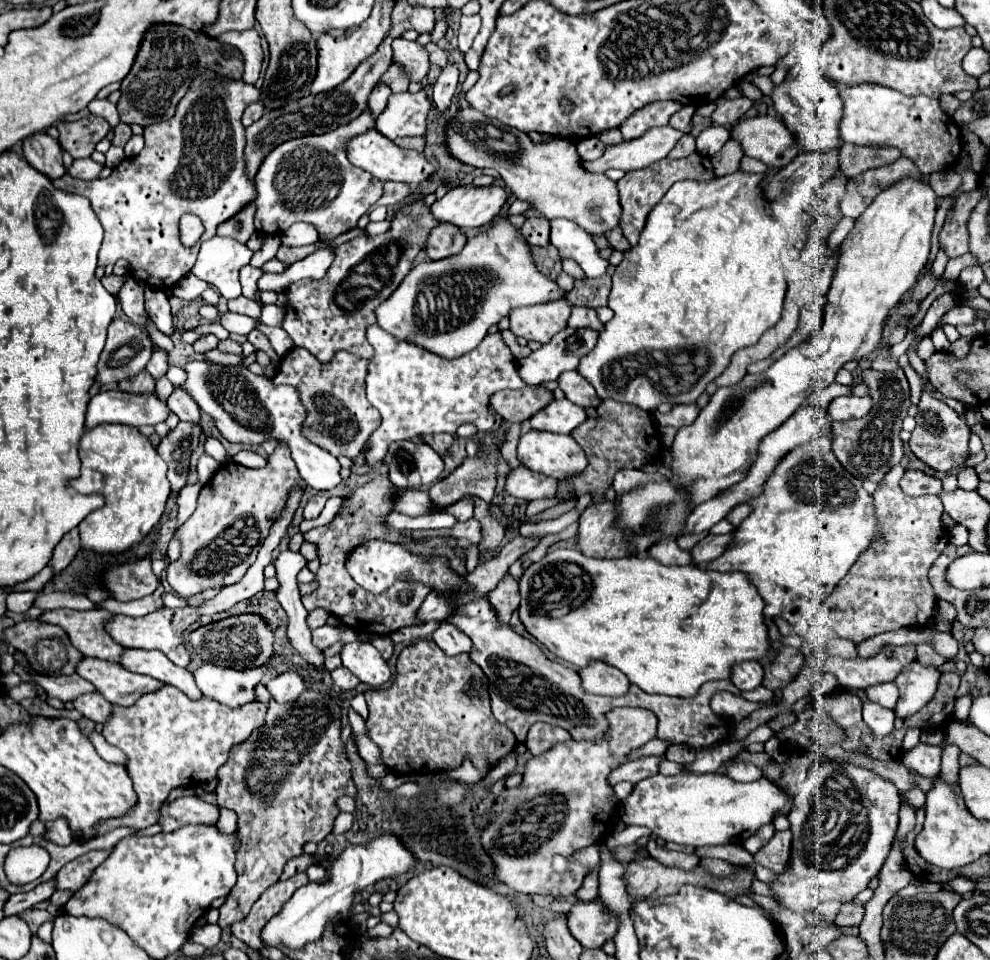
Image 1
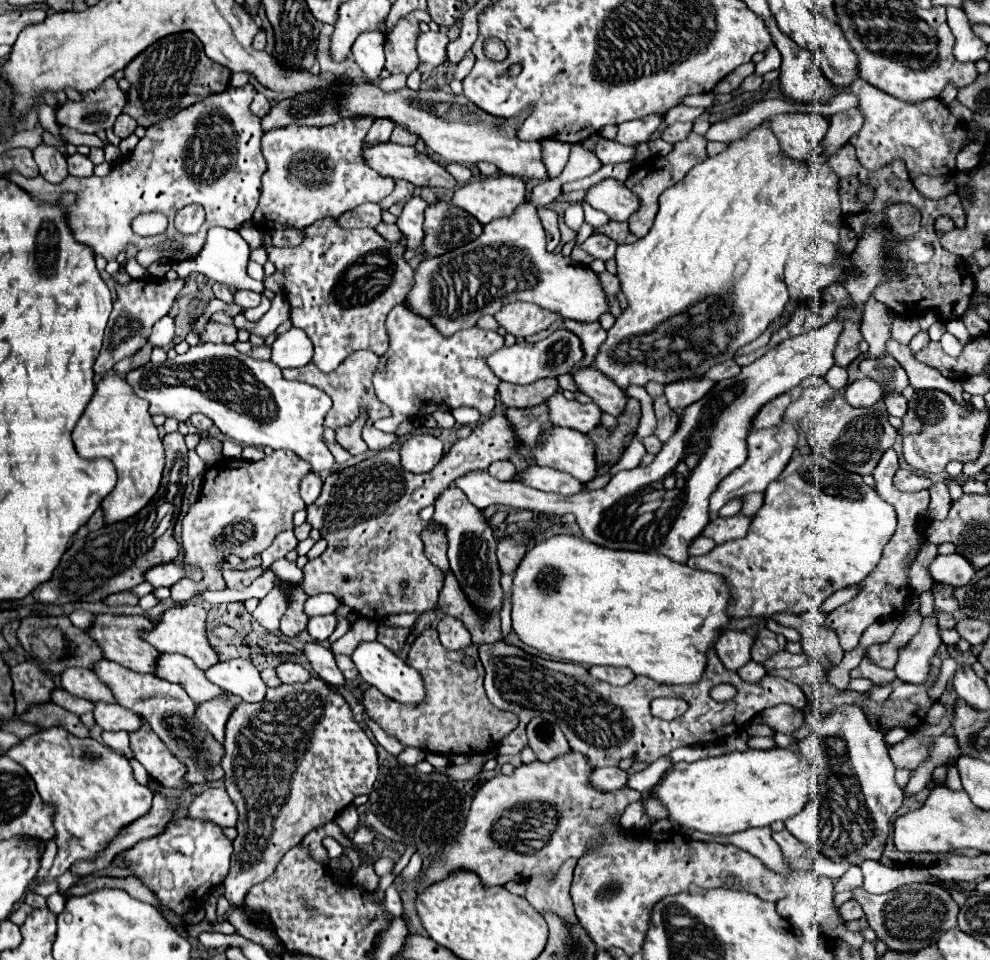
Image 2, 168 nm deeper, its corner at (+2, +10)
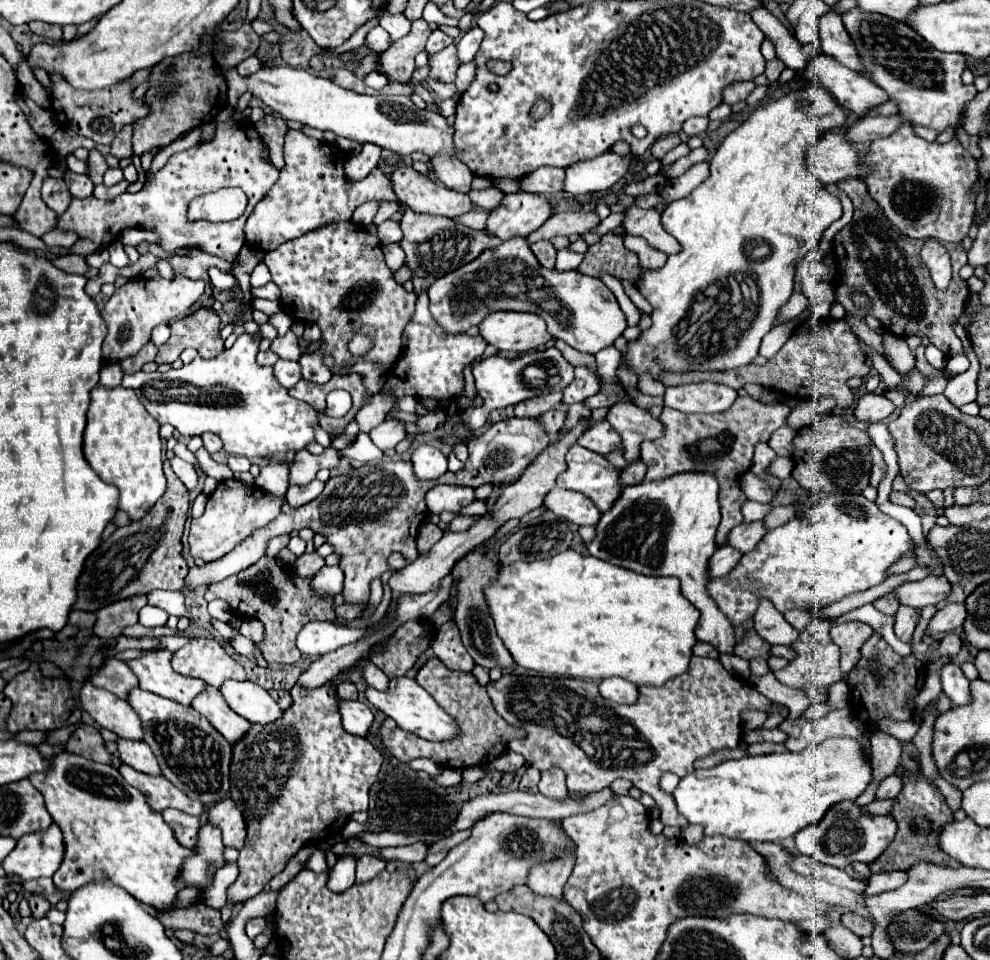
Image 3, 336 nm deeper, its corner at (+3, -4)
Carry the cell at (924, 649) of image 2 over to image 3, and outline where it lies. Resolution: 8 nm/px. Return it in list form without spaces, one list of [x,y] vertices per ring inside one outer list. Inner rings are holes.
[[[953,604],[937,610],[937,614],[929,620],[929,626],[925,634],[941,634],[943,630],[955,630],[963,624],[965,620],[965,606],[963,604]]]

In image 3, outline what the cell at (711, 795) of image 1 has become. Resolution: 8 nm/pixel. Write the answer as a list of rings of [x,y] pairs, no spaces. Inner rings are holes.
[[[833,738],[831,742],[815,744],[815,746],[803,750],[799,754],[783,752],[783,754],[767,754],[767,756],[745,756],[741,760],[727,760],[727,762],[715,766],[715,768],[709,768],[709,770],[697,770],[693,774],[687,774],[685,778],[681,778],[679,786],[675,788],[675,802],[677,802],[679,814],[685,816],[689,824],[703,826],[703,834],[705,836],[721,834],[721,836],[727,836],[727,838],[733,838],[733,840],[745,840],[745,842],[779,842],[779,840],[785,840],[789,836],[795,836],[805,826],[819,822],[829,806],[833,806],[833,804],[837,804],[841,800],[847,800],[847,798],[861,796],[861,792],[869,786],[869,782],[871,782],[871,764],[869,764],[867,754],[861,750],[861,746],[857,746],[857,742],[853,742],[849,738]]]

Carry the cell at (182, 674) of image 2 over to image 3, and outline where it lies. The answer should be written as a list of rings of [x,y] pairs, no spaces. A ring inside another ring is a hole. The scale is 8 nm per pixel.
[[[205,686],[205,690],[193,698],[191,708],[195,708],[201,716],[205,716],[209,724],[215,730],[219,730],[231,744],[237,742],[237,738],[241,738],[241,734],[245,734],[245,730],[249,730],[251,726],[245,718],[241,718],[227,706],[219,690],[213,686]]]

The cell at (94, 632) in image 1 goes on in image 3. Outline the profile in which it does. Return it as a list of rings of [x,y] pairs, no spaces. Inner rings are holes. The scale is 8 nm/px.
[[[141,650],[141,656],[127,660],[127,666],[137,676],[139,688],[185,706],[191,704],[195,694],[205,688],[205,682],[199,678],[183,676],[171,668],[169,650]]]

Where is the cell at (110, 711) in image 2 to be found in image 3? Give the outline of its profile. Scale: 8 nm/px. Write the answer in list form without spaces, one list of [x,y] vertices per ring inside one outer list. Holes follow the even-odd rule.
[[[117,738],[115,742],[117,742],[119,754],[121,754],[121,762],[133,766],[135,770],[147,772],[147,774],[161,774],[157,760],[145,742],[127,740],[127,738]]]

